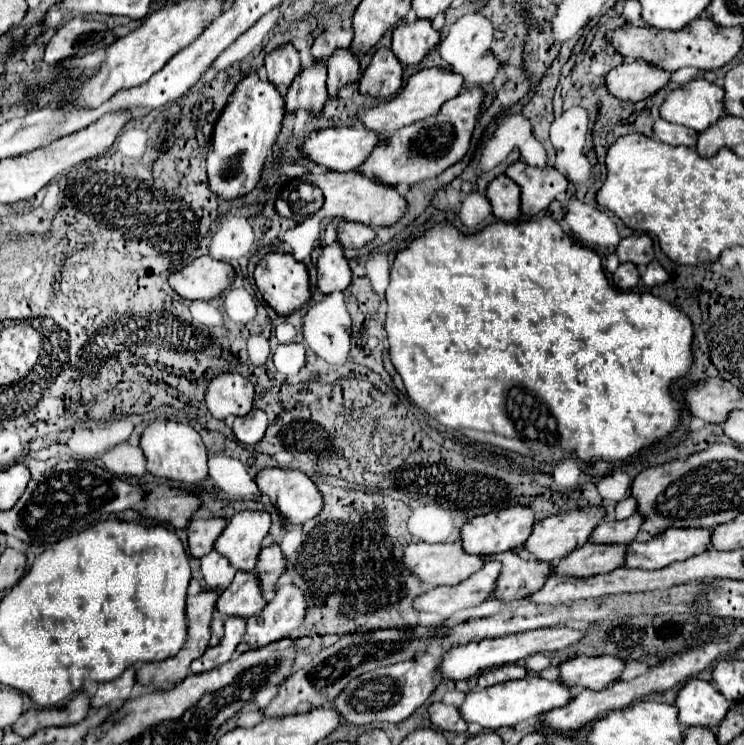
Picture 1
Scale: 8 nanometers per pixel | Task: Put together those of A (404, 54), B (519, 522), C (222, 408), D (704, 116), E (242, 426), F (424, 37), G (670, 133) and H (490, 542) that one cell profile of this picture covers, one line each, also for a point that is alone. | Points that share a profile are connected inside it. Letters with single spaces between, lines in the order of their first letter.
A F
B H
C
D
E
G

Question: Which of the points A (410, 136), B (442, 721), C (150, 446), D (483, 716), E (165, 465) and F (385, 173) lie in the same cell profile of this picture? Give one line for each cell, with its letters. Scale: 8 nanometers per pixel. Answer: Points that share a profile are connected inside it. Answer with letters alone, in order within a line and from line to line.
A F
B
C E
D

